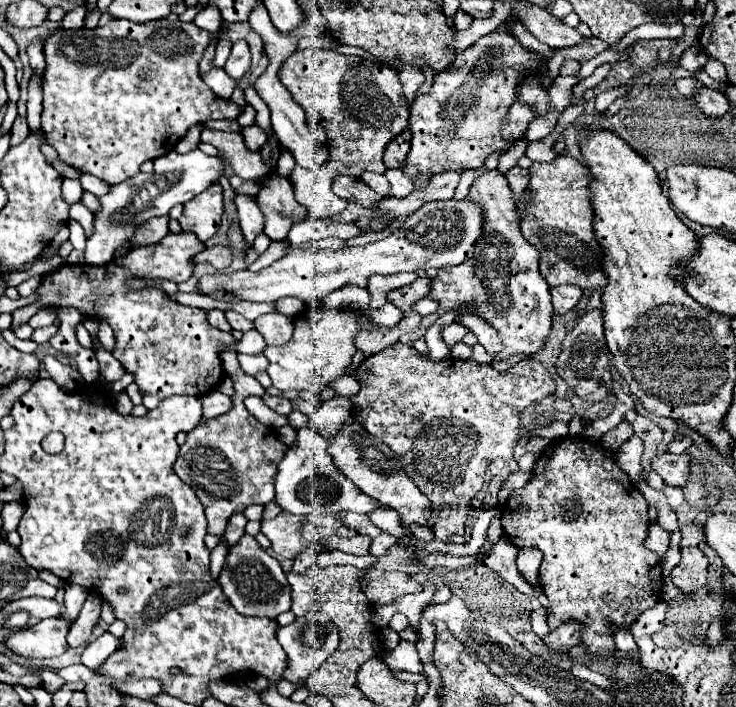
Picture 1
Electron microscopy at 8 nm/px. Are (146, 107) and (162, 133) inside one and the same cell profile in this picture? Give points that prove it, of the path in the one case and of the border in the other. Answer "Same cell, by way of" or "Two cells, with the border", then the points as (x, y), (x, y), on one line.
Same cell, by way of (155, 115)

